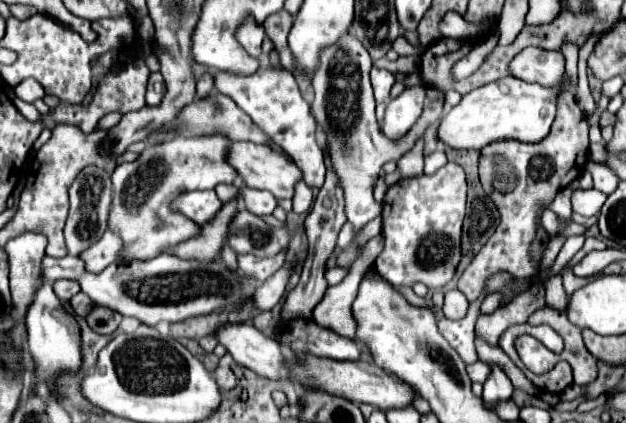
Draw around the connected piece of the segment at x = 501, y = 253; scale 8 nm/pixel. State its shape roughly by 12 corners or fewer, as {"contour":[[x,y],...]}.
{"contour":[[558,99],[540,143],[482,149],[500,225],[458,281],[474,303],[504,271],[534,283],[538,217],[582,173],[588,117]]}

